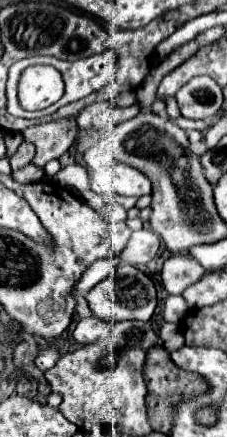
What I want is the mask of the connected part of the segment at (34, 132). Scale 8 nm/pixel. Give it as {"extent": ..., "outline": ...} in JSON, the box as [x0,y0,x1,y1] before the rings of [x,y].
{"extent":[23,117,77,167],"outline":[[[75,117],[39,123],[23,131],[23,139],[37,147],[33,163],[39,167],[45,167],[45,163],[51,159],[59,159],[73,145],[75,135],[77,135]]]}

